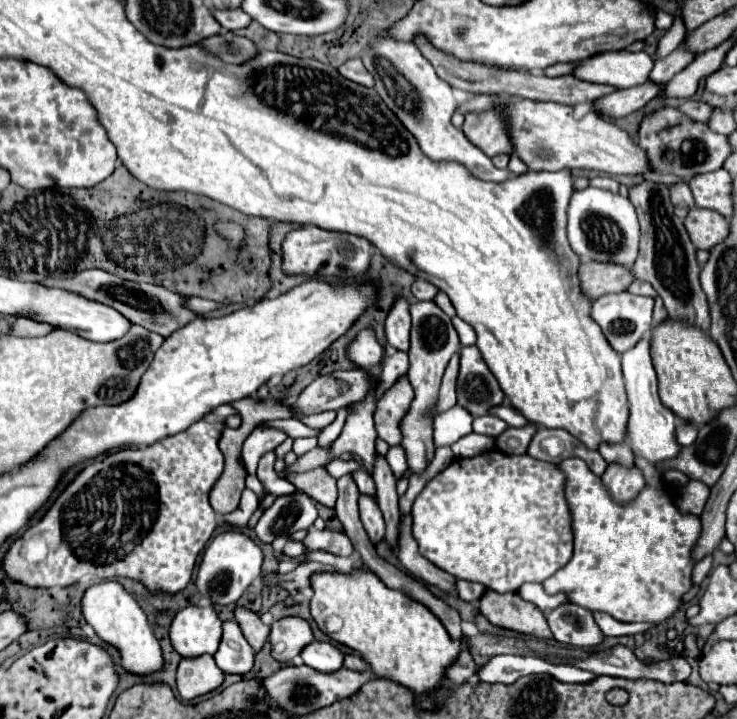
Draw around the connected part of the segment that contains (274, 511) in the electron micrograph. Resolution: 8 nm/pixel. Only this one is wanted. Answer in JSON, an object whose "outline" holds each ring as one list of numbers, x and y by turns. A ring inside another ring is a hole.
{"outline":[[295,492,291,496,281,496,265,510,255,526,255,534,261,542,269,544,277,536,291,536,297,530,307,530,317,518,317,508,307,494]]}

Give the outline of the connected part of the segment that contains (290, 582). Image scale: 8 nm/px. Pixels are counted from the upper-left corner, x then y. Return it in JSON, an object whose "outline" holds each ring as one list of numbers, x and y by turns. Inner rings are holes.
{"outline":[[301,562,291,574,271,574,267,576,263,582,265,584,281,584,285,590,293,592,293,590,301,590,301,588,309,588,311,586,311,576,313,574,321,574,321,572,339,572,335,566,327,566,327,564,317,564,317,562]]}

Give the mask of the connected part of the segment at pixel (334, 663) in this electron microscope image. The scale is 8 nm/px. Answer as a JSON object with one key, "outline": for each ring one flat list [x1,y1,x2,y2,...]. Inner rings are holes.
{"outline":[[311,642,301,652,303,662,317,672,335,672,343,666,343,654,329,642]]}

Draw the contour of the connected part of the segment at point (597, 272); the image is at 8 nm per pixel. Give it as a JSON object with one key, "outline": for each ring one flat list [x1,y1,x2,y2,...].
{"outline":[[595,260,581,264,579,268,581,288,591,300,597,300,605,292,621,292,633,282,629,268,621,264,597,264]]}

